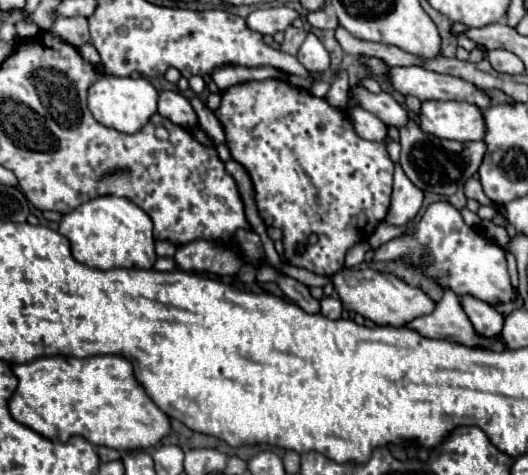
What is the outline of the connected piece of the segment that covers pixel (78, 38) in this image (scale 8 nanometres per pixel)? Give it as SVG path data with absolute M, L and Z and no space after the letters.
M76 16L76 18L56 18L56 22L50 28L50 32L58 34L60 38L64 38L70 44L74 44L76 48L80 48L82 44L90 42L88 20L84 16Z

